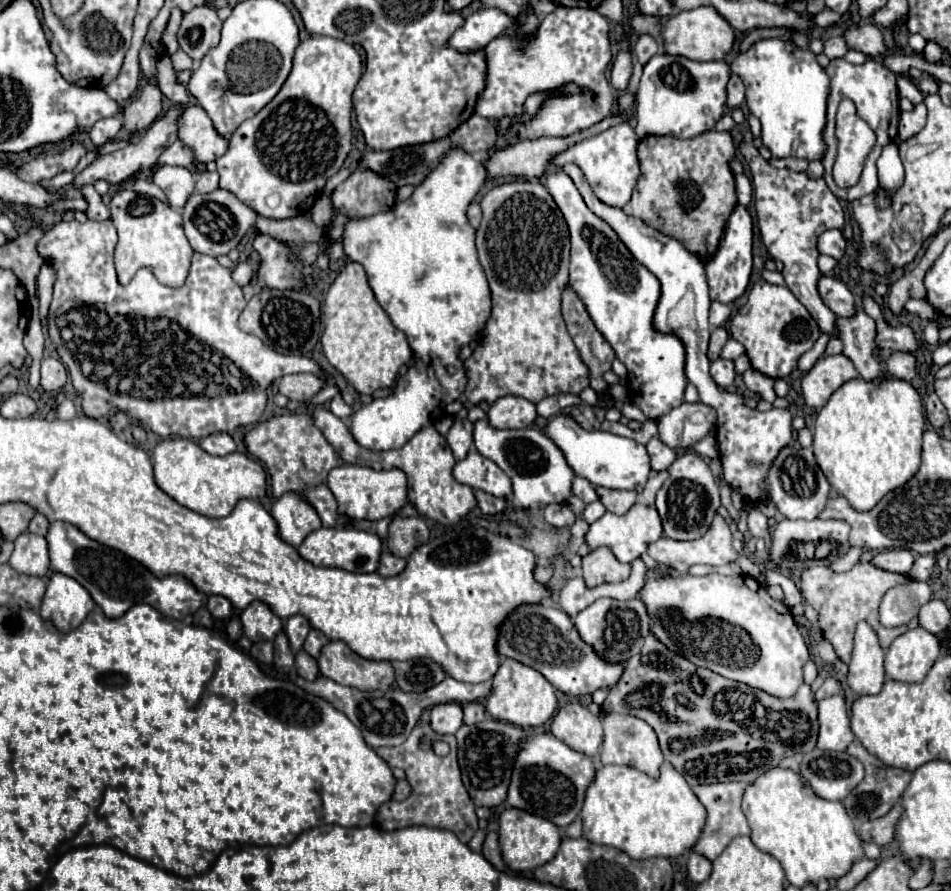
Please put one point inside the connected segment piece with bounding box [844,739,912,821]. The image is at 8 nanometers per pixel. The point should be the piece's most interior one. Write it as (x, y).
(881, 788)

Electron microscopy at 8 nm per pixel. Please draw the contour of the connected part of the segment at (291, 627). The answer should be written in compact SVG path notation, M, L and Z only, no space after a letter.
M294 615L294 617L290 617L288 621L286 621L286 637L288 637L288 641L290 641L290 649L292 649L292 653L296 655L300 649L302 649L302 645L304 645L304 639L306 639L306 635L308 635L308 631L310 631L310 627L308 627L308 621L302 617L302 615Z

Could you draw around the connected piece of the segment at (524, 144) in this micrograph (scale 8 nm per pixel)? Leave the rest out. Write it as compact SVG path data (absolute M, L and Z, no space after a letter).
M626 93L624 97L620 97L620 99L618 99L618 107L620 107L620 111L624 111L624 113L626 113L626 117L622 117L622 115L608 117L608 119L604 119L604 121L600 121L600 123L596 123L594 127L590 127L590 129L586 129L586 131L582 131L582 133L574 133L572 137L566 137L566 139L558 139L558 137L518 139L518 143L508 145L506 149L500 149L500 151L496 151L496 153L492 153L492 155L490 155L490 159L488 159L488 163L486 163L488 175L490 175L490 177L520 175L520 177L526 177L526 179L540 177L540 175L546 171L546 167L550 165L550 159L552 159L556 153L560 153L560 151L568 149L570 145L574 145L574 143L578 143L578 141L582 141L582 139L586 139L586 137L590 137L590 135L594 135L594 133L606 131L608 127L612 127L614 123L620 123L622 119L628 119L628 117L630 117L630 111L632 111L632 105L634 105L634 95L632 95L632 93Z

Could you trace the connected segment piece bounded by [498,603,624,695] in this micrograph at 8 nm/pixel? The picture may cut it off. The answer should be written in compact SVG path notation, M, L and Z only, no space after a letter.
M540 603L520 605L506 617L506 621L502 621L498 629L498 655L540 671L566 695L590 695L596 689L612 687L624 669L622 663L612 665L596 655L596 651L580 639L572 619L564 611Z

